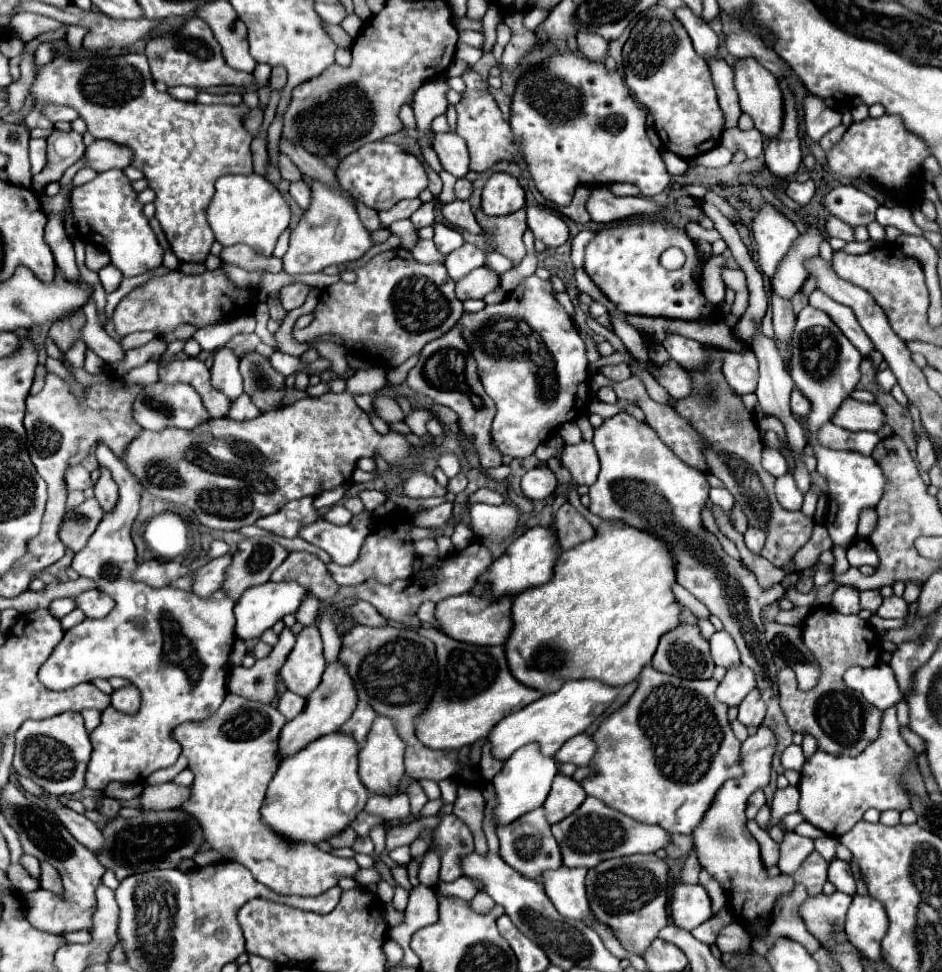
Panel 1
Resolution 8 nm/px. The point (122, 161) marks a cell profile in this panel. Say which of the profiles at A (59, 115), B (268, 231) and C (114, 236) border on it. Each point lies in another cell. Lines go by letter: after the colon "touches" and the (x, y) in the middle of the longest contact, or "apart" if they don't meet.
A: apart
B: apart
C: touches (111, 169)

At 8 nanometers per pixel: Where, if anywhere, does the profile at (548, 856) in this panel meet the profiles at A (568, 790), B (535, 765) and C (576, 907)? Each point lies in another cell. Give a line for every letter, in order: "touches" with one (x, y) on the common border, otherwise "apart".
A: touches (545, 816)
B: touches (519, 817)
C: touches (547, 869)

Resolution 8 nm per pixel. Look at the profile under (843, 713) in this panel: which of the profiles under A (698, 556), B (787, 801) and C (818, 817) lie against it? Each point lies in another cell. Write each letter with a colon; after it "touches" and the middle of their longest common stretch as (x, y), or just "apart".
A: touches (776, 676)
B: apart
C: touches (862, 750)

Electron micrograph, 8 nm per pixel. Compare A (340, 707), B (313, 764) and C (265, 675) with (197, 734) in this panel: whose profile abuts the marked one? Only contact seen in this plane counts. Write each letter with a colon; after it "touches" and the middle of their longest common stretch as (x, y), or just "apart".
A: touches (279, 741)
B: touches (268, 824)
C: touches (248, 699)

